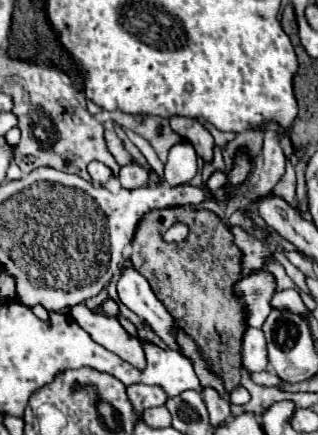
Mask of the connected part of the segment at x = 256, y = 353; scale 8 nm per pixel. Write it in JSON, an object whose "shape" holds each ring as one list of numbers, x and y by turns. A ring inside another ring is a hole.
{"shape":[[248,328,242,338,242,366,248,372,262,372,268,368,266,354,266,338,258,332,258,328]]}

